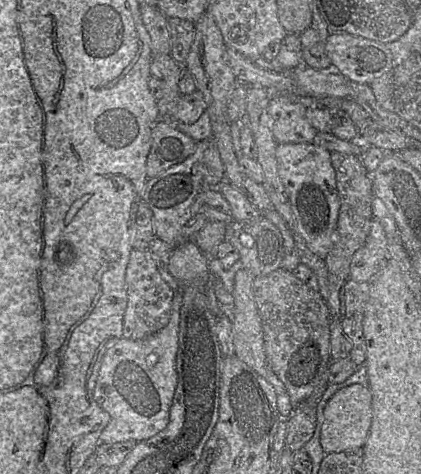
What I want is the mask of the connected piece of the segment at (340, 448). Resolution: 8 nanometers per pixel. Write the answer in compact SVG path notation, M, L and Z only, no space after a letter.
M354 384L338 390L325 406L324 418L320 444L326 454L362 450L367 440L372 420L372 397L369 387Z

